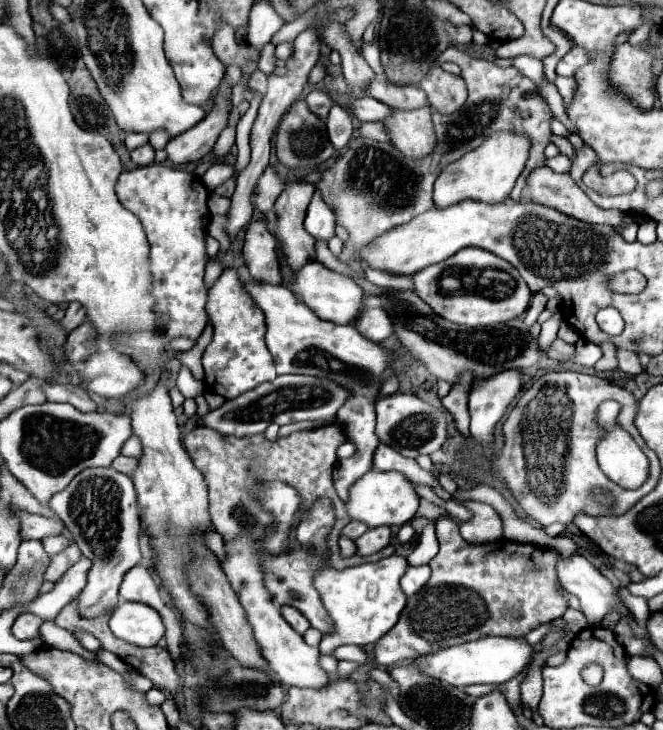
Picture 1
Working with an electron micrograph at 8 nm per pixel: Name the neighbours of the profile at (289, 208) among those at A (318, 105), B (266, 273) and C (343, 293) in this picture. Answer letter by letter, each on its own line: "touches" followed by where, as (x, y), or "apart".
A: apart
B: touches (277, 244)
C: touches (303, 265)

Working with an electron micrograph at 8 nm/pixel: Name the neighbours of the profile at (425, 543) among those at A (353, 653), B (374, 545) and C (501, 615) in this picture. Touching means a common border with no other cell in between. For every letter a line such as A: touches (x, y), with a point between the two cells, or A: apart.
A: apart
B: apart
C: touches (438, 543)

